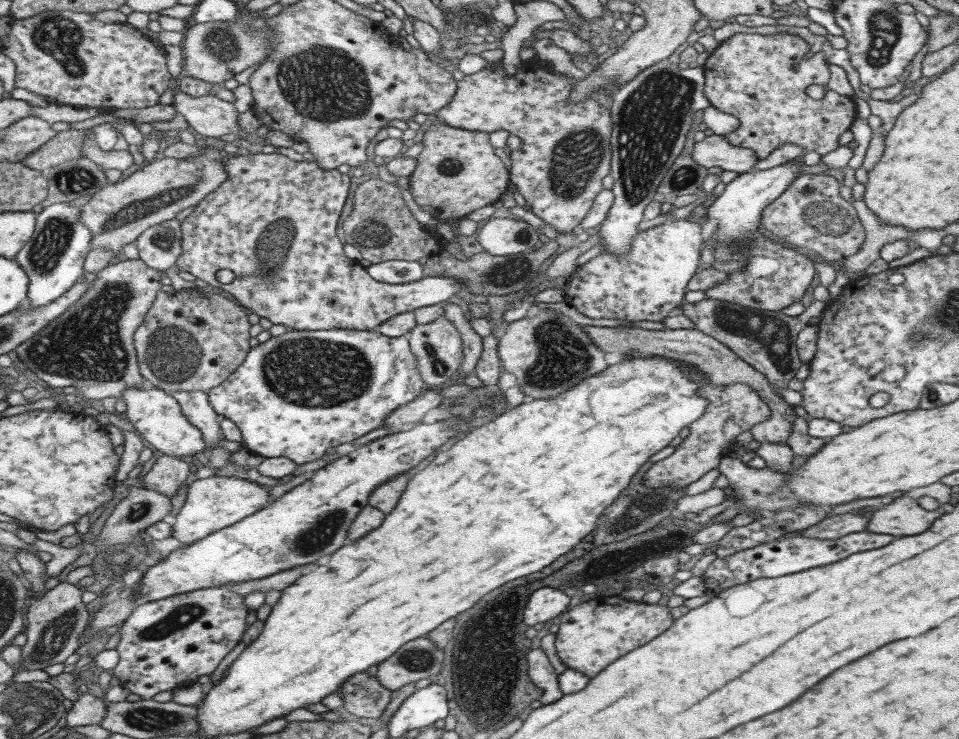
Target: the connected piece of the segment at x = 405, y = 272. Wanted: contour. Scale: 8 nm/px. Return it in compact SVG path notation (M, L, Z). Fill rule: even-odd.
M387 260L366 269L374 280L391 285L416 282L424 277L423 265L418 261Z

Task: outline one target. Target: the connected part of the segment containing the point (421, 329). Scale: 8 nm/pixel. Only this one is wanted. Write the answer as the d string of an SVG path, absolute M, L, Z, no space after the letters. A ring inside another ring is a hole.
M446 316L437 318L428 324L417 324L406 334L409 347L416 357L417 369L427 389L440 388L446 380L450 380L462 364L463 340L455 324Z

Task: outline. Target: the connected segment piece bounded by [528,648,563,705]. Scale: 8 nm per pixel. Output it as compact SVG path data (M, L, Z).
M541 648L530 650L528 660L530 680L542 691L539 701L545 705L559 700L563 696L560 692L559 678L544 651Z

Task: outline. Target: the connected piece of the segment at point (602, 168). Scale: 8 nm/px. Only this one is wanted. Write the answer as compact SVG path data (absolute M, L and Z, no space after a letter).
M539 59L521 60L520 68L514 75L508 76L502 64L488 63L484 70L466 75L462 81L457 82L454 97L446 107L436 112L436 116L438 122L446 126L488 134L495 130L508 130L510 136L520 138L522 148L512 151L510 156L512 164L509 179L531 206L531 212L540 217L545 224L553 226L559 232L573 232L586 219L594 199L604 189L602 178L610 174L612 118L610 110L598 104L597 96L586 97L580 103L570 103L572 88L576 86L578 80L548 68L547 65L543 66L539 62Z

